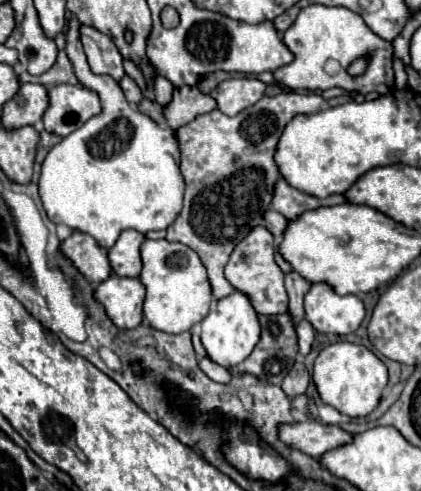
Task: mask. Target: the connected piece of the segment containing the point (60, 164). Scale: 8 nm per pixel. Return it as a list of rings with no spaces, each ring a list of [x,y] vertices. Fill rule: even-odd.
[[[72,17],[66,35],[66,55],[80,85],[98,93],[102,111],[48,151],[38,193],[52,223],[64,223],[74,231],[88,233],[100,247],[110,249],[124,229],[138,233],[158,231],[172,225],[178,217],[184,195],[180,151],[172,129],[158,127],[148,115],[132,107],[112,77],[90,71],[78,29],[80,21]]]

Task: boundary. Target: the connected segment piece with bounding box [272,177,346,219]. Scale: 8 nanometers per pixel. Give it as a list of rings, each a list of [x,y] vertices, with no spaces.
[[[278,177],[274,185],[274,195],[272,195],[272,209],[282,213],[286,219],[296,219],[300,213],[308,209],[318,209],[326,205],[340,205],[346,199],[342,195],[330,195],[326,199],[318,199],[312,195],[306,195],[294,187],[290,187],[282,177]]]

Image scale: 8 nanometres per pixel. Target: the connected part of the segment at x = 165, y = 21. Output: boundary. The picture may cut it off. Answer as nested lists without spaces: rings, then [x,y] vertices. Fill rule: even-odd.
[[[164,7],[162,13],[160,13],[160,19],[162,19],[162,25],[168,27],[168,29],[178,25],[178,13],[172,7]]]

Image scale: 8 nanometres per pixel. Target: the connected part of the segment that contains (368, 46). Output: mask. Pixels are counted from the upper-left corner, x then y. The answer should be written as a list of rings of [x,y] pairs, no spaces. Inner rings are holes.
[[[308,5],[300,11],[296,21],[282,35],[284,45],[294,53],[294,61],[286,67],[274,71],[274,81],[290,87],[292,91],[308,89],[308,91],[324,91],[330,87],[342,87],[350,91],[358,91],[362,95],[376,91],[386,95],[394,89],[394,71],[392,71],[392,45],[380,39],[376,33],[368,29],[364,19],[344,7],[326,7],[326,5]],[[360,57],[368,59],[368,67],[364,75],[352,77],[348,75],[348,65]],[[330,61],[338,63],[338,71],[330,73],[326,65]]]

